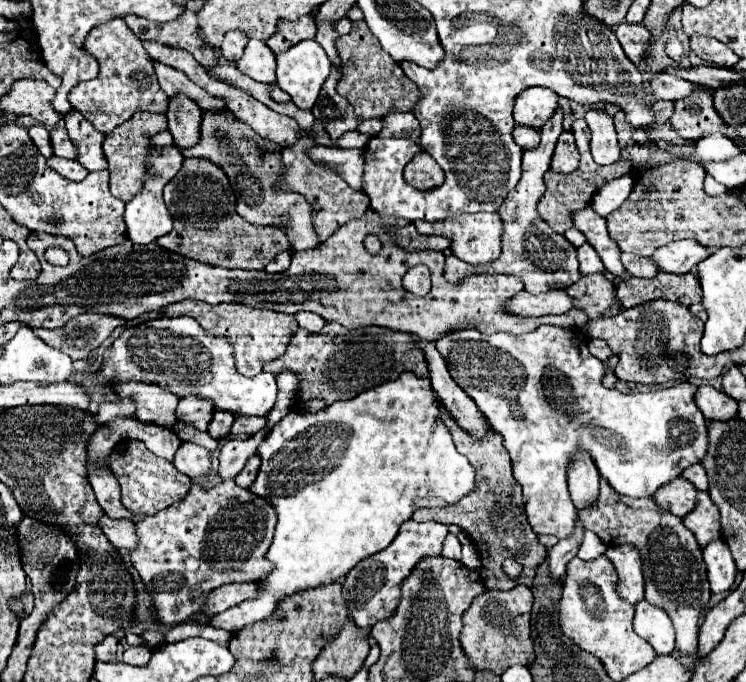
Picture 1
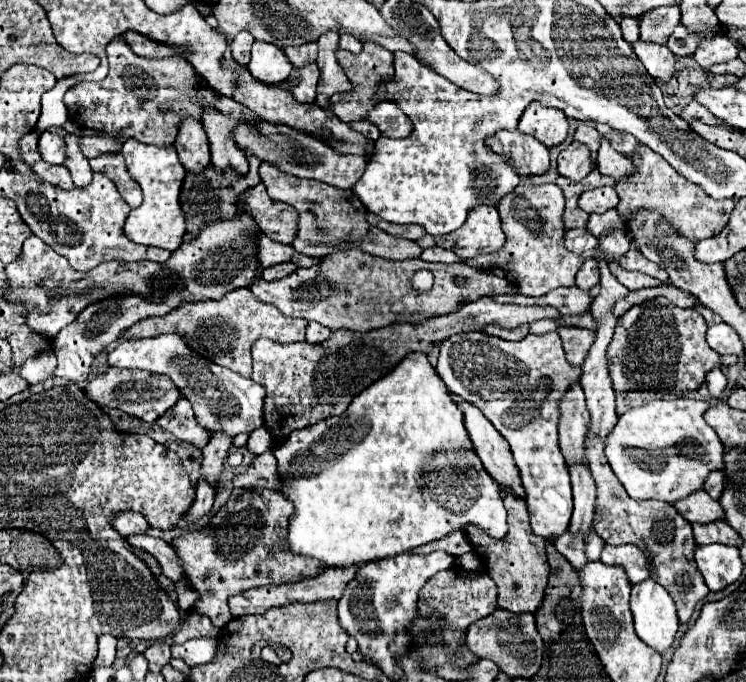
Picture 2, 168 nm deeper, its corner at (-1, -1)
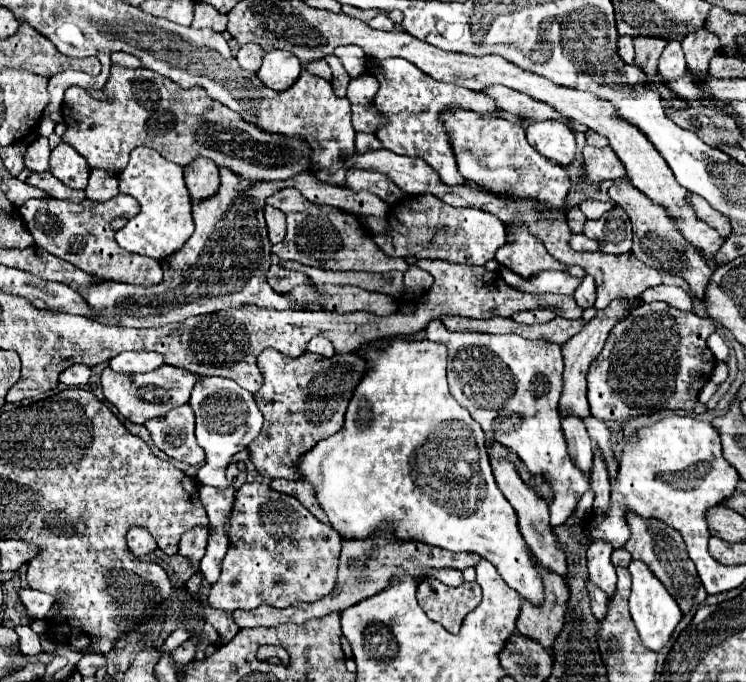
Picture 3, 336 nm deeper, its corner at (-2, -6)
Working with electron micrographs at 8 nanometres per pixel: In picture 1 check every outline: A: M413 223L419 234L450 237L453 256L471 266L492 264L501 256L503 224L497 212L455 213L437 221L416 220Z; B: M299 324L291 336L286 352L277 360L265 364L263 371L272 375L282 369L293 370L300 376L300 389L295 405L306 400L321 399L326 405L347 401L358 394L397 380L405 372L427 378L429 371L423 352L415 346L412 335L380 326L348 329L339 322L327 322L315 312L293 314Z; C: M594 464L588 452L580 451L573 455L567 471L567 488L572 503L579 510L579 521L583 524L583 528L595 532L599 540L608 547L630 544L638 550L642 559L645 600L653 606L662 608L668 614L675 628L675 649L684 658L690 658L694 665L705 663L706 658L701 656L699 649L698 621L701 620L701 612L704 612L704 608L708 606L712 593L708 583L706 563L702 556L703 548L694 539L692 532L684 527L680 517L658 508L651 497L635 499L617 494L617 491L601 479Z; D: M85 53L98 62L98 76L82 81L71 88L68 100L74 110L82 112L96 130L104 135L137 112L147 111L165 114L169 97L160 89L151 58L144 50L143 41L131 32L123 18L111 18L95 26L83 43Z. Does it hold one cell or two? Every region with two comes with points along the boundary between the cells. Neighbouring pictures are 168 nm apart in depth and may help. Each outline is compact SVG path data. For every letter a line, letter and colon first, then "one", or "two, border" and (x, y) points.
A: one
B: two, border (327, 322), (318, 332), (311, 332), (304, 327), (299, 327)
C: two, border (600, 478), (597, 501), (592, 506), (579, 510)
D: one

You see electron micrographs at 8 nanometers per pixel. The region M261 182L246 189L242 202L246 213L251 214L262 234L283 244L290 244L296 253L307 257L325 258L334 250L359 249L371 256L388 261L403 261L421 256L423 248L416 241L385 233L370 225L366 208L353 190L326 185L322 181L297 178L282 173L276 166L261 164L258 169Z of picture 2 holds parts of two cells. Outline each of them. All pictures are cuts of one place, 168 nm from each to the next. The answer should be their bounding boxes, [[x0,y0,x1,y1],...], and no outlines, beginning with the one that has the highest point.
[[258,164,423,261],[242,182,299,244]]

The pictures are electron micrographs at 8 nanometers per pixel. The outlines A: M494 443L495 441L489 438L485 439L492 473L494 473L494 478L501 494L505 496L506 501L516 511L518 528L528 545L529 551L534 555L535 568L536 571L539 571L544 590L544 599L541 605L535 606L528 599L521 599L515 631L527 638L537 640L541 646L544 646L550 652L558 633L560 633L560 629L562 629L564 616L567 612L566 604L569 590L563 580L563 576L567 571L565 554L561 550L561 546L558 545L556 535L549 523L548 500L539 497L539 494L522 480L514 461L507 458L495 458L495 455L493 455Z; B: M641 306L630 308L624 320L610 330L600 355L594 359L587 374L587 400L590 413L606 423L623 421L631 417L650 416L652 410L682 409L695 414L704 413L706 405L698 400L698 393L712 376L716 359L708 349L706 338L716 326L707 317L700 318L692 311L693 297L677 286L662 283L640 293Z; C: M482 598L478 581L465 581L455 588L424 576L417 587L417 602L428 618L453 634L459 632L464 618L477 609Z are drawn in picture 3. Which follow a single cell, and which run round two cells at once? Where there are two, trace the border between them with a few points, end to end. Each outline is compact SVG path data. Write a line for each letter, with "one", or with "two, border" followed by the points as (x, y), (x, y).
A: two, border (536, 563), (539, 562), (562, 577)
B: two, border (642, 303), (662, 300), (676, 308), (691, 311)
C: one

